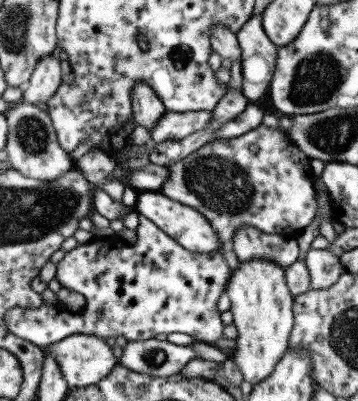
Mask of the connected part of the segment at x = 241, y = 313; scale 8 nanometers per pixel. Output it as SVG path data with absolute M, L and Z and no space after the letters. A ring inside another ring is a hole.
M250 259L231 270L224 289L229 301L232 325L236 327L236 346L228 353L242 375L242 380L254 385L270 375L274 365L288 350L288 337L293 325L293 296L284 281L285 267L270 259Z

